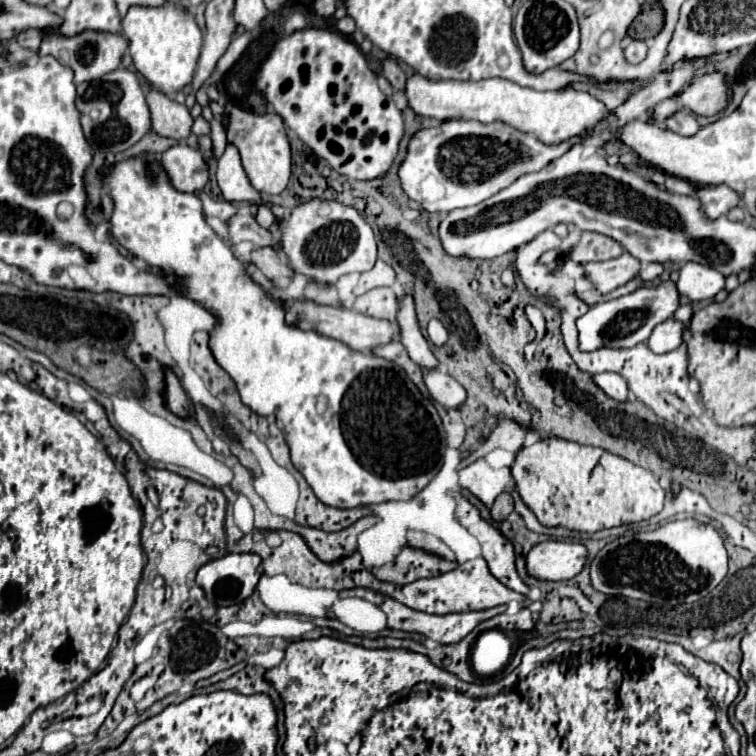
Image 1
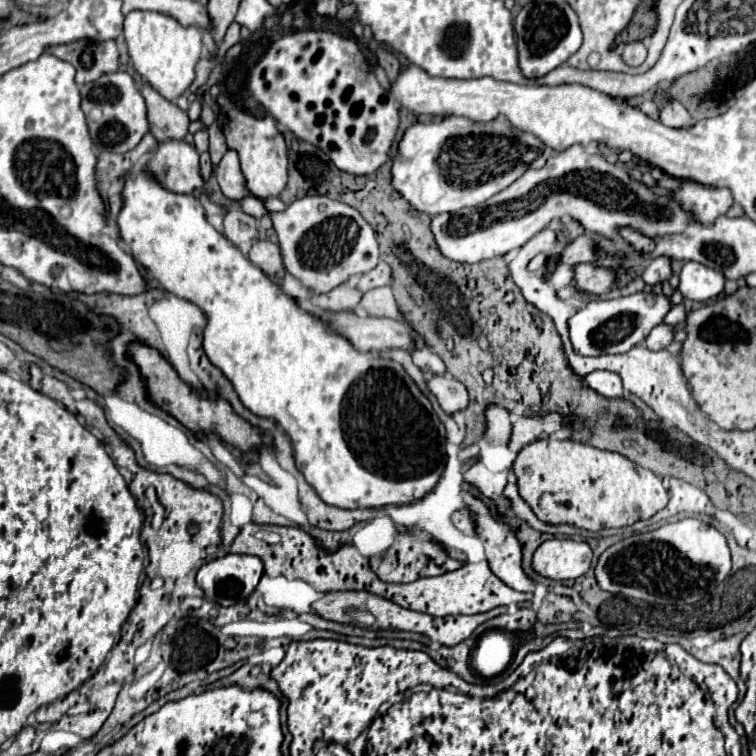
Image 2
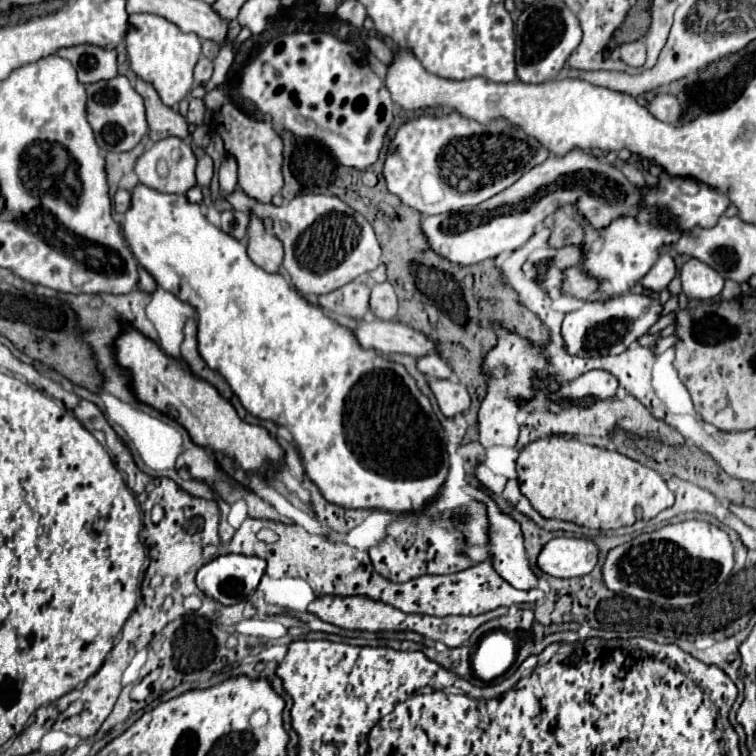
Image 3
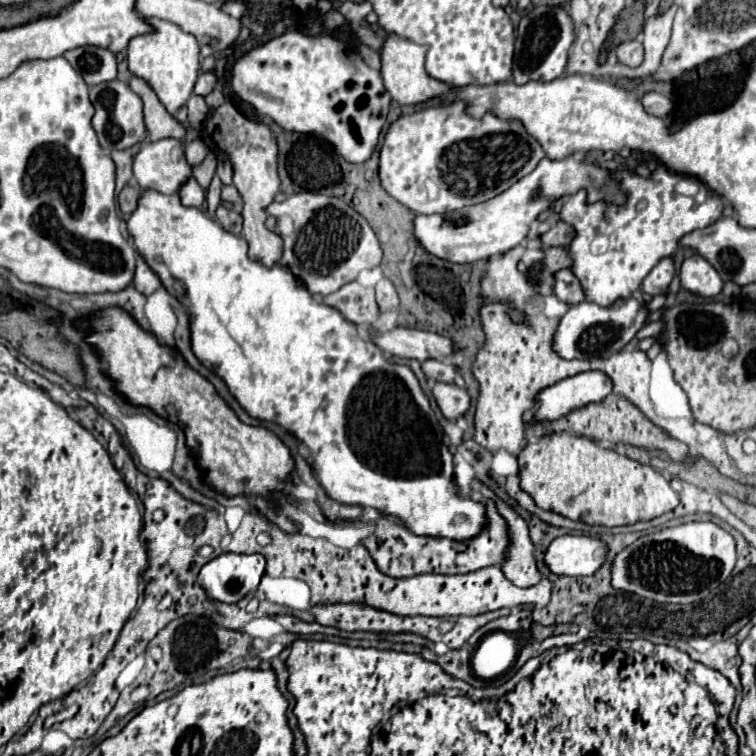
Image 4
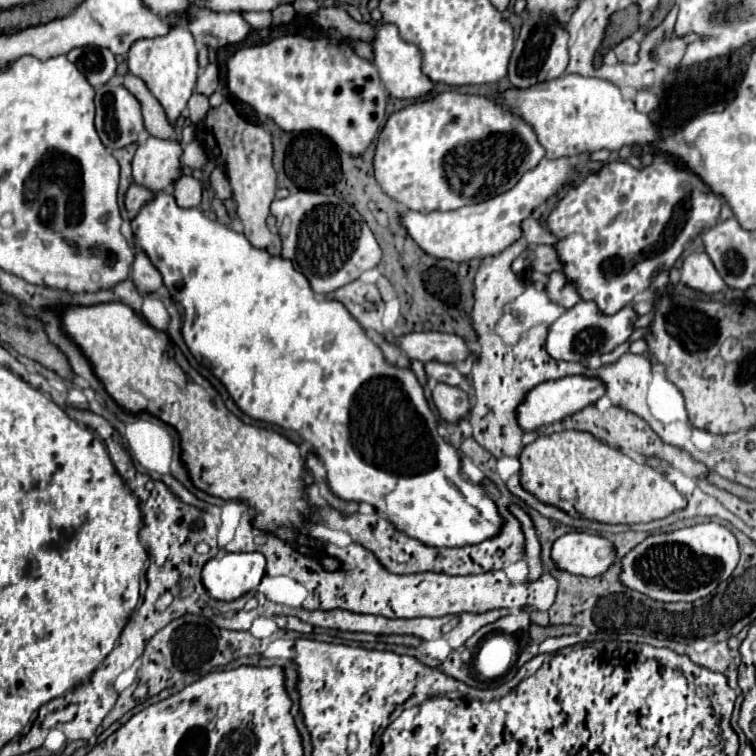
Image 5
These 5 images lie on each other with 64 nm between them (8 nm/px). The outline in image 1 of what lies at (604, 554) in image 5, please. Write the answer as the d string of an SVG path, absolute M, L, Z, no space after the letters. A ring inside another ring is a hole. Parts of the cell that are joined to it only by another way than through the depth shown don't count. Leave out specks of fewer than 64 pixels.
M544 540L528 552L526 568L540 580L570 580L584 570L586 558L588 550L580 542Z

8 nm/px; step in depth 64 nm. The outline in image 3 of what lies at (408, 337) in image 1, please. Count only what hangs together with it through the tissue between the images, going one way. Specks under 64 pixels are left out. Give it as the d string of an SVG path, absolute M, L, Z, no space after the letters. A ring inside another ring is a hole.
M424 356L418 360L418 370L430 378L450 378L452 368L440 356Z

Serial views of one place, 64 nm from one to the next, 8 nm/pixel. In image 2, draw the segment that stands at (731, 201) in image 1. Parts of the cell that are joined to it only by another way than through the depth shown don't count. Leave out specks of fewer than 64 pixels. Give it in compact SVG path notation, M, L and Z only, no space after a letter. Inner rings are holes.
M682 180L672 194L674 200L684 210L692 212L692 218L704 226L712 226L716 218L726 214L732 206L732 194L728 188L710 188L692 180Z

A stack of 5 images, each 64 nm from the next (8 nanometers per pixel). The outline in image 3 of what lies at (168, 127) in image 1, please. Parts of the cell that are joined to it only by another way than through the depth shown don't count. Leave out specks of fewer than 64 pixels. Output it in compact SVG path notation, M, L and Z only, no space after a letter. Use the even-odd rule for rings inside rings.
M138 78L134 88L144 98L146 120L148 120L152 142L158 142L158 140L168 138L168 136L176 136L176 138L186 138L188 136L186 120L178 112L174 112L172 108L162 104L162 100L160 100L158 92L152 88L152 84Z

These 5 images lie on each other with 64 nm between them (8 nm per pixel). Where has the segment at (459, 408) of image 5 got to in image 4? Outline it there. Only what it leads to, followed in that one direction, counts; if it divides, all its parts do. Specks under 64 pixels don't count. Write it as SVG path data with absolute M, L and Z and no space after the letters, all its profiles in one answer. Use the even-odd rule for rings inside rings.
M438 382L432 392L434 392L436 404L442 410L446 420L456 420L458 416L466 414L466 410L470 408L468 392L464 388L458 388L456 384Z

